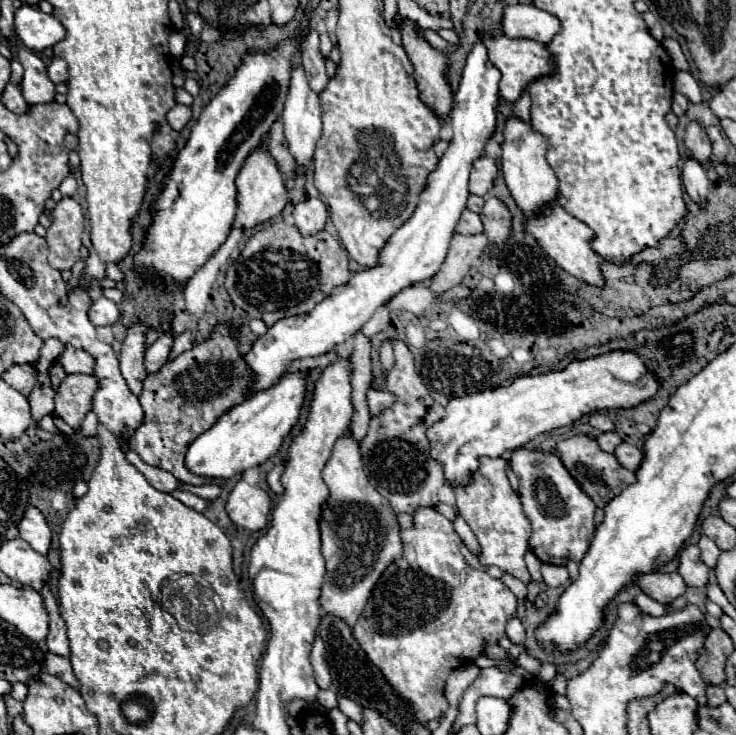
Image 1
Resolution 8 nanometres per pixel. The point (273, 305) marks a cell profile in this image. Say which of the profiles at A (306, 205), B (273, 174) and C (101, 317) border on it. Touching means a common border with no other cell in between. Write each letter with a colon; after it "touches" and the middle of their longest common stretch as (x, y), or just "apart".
A: touches (303, 233)
B: touches (269, 221)
C: apart

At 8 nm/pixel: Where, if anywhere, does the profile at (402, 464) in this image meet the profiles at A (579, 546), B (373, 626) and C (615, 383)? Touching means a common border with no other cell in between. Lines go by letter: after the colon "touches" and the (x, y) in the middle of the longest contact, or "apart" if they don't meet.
A: apart
B: touches (422, 505)
C: touches (430, 445)

